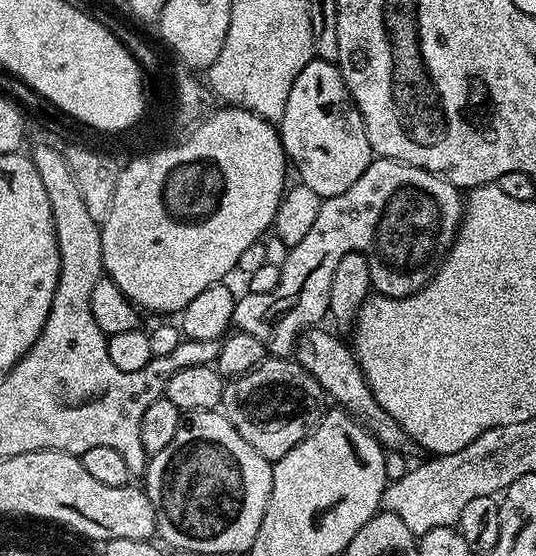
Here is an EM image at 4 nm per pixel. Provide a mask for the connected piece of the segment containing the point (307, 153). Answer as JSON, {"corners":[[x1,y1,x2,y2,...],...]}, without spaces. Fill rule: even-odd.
{"corners":[[314,57,309,64,305,64,305,68,301,68,297,80,293,80,293,88,289,88,289,100,285,104,282,120,277,123,277,129,290,165,294,173,295,170,299,173,298,181,313,188,313,192,317,192,321,200,337,196,356,180,361,180,361,172,365,172,365,168,369,168,373,160,363,117,351,98,343,73,334,62]]}

